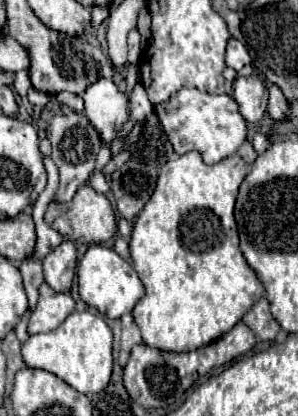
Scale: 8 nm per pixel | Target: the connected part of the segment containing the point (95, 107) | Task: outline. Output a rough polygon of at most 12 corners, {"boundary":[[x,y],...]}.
{"boundary":[[100,78],[82,98],[102,144],[128,120],[124,94]]}

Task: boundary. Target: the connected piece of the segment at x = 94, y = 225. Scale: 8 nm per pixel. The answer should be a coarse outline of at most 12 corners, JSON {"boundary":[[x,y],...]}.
{"boundary":[[80,186],[46,222],[64,238],[108,242],[118,232],[108,198]]}

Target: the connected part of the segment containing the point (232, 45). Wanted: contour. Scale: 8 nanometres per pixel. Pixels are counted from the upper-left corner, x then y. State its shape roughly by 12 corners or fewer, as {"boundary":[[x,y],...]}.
{"boundary":[[236,38],[228,40],[226,66],[236,72],[250,64],[250,54]]}

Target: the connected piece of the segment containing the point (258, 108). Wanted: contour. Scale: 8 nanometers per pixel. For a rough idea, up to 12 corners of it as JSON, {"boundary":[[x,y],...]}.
{"boundary":[[258,74],[234,80],[234,100],[246,122],[266,114],[268,88]]}

